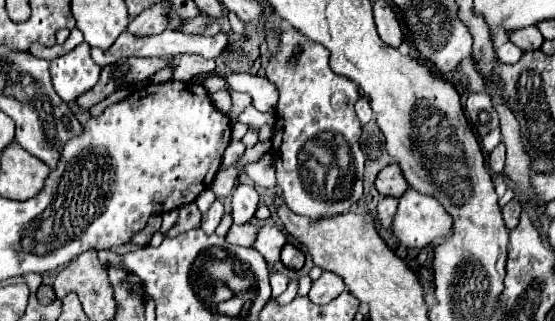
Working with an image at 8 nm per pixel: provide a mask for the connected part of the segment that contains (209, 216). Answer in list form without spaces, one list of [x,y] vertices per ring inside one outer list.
[[[216,200],[216,202],[210,206],[210,210],[208,210],[206,214],[202,214],[202,226],[200,226],[200,228],[202,228],[206,234],[212,234],[212,232],[216,230],[216,226],[220,224],[220,218],[222,218],[222,210],[224,210],[222,202]]]

